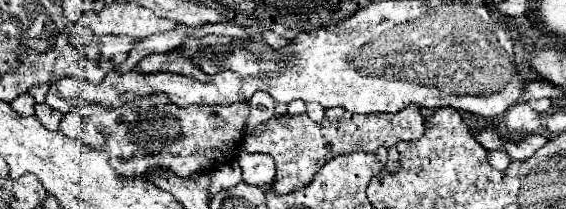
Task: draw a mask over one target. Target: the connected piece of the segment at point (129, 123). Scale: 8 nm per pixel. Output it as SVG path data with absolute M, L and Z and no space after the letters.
M143 96L131 104L123 104L123 108L113 108L107 112L101 104L85 104L61 118L59 130L65 136L73 136L87 146L107 152L111 158L111 166L123 176L143 176L151 166L167 166L177 176L189 178L195 172L217 168L221 162L229 162L243 140L243 124L249 116L247 102L235 103L233 106L187 106L179 108L167 100L167 96Z

